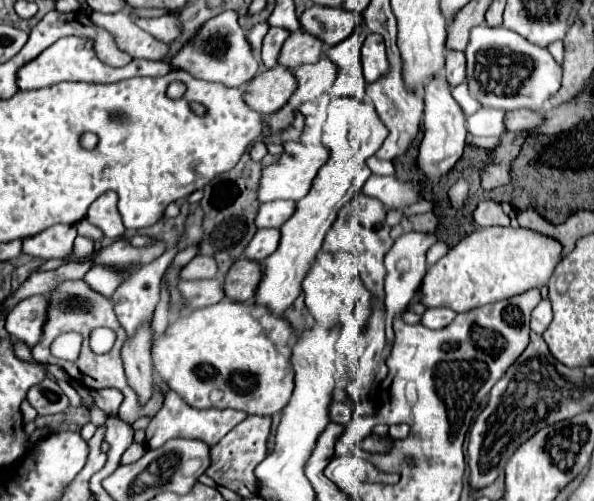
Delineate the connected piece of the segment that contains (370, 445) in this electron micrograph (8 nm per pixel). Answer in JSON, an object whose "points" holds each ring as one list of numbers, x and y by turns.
{"points":[[369,435,369,437,363,439,363,443,361,443,361,447,363,447,365,451,387,451,389,445,391,445,391,441,383,441,383,439,377,437,377,435]]}

